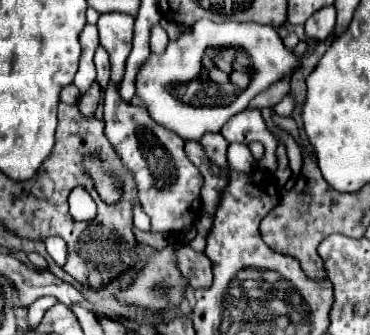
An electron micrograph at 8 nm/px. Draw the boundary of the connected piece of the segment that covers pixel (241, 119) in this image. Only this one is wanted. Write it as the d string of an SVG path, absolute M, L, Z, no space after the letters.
M250 108L250 110L244 110L244 112L236 114L234 118L230 118L222 126L222 136L228 142L242 142L242 144L250 144L254 140L262 142L264 144L264 156L258 162L258 166L269 173L276 172L278 168L278 162L276 162L278 140L266 128L266 122L262 118L260 108Z

